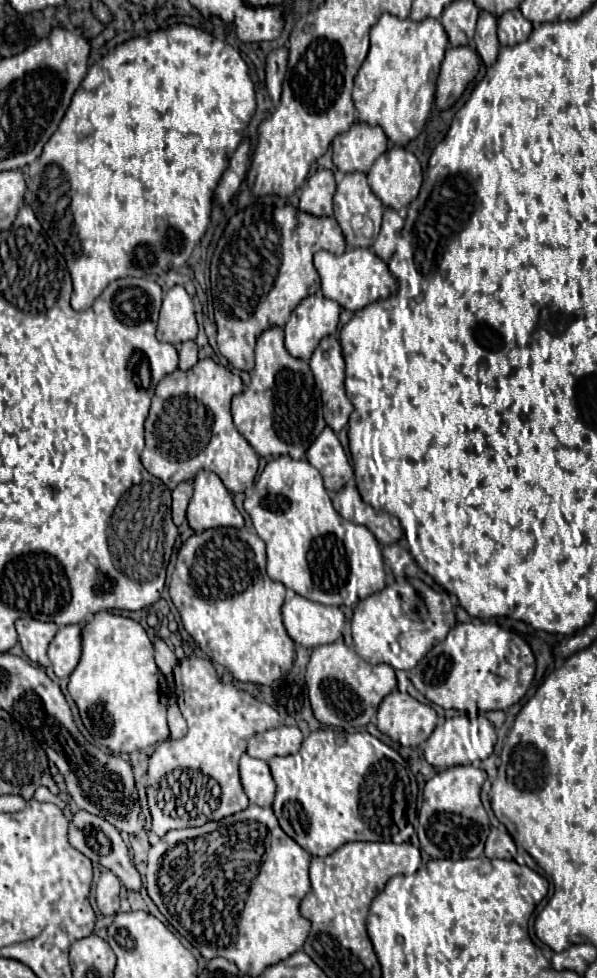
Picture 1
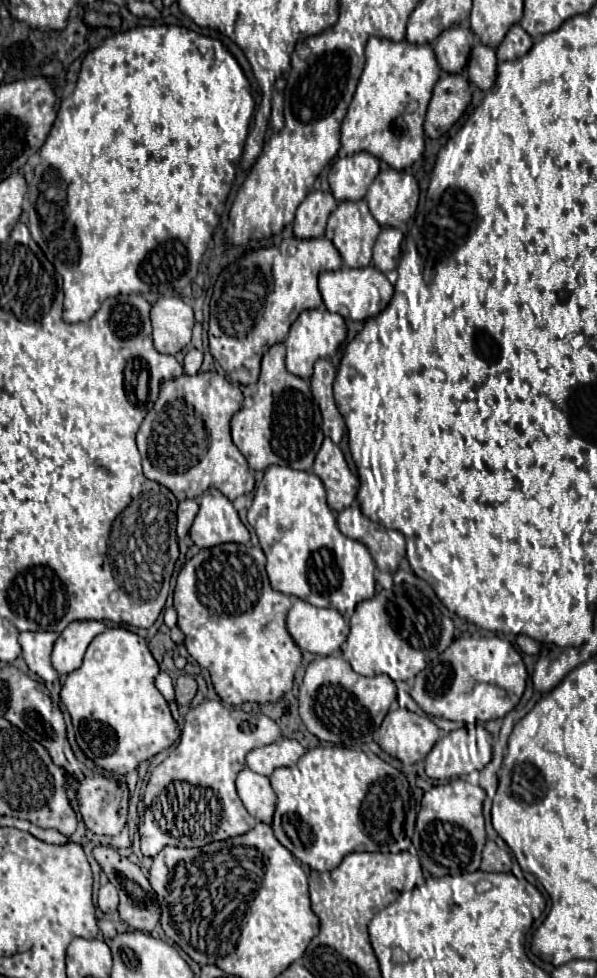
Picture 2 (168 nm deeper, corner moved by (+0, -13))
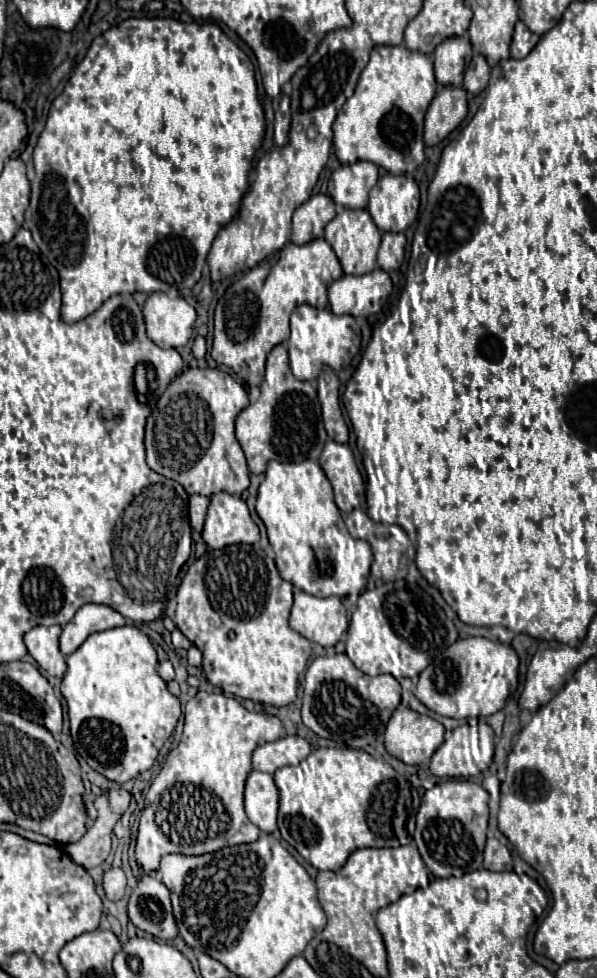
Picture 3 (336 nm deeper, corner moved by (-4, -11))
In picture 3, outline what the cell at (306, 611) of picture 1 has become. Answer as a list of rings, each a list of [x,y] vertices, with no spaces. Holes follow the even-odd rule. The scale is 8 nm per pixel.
[[[294,589],[290,627],[312,643],[334,647],[348,631],[348,611],[338,597],[314,597]]]

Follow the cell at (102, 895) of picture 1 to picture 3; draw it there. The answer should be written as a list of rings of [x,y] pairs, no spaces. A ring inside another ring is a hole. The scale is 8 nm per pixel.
[[[108,869],[108,871],[104,873],[102,885],[104,885],[106,899],[110,899],[110,901],[122,899],[124,889],[126,889],[126,877],[124,877],[124,871],[122,871],[122,869]]]

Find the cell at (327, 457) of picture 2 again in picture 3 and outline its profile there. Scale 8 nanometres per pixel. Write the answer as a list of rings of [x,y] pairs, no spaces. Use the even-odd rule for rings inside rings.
[[[330,439],[326,441],[318,463],[332,483],[338,509],[342,513],[350,513],[352,509],[356,509],[364,499],[364,479],[356,467],[352,449]]]

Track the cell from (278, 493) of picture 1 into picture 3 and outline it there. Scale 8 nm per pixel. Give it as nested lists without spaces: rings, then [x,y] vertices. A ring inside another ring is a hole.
[[[270,461],[258,488],[256,513],[266,525],[282,579],[318,597],[338,595],[342,599],[356,599],[366,589],[374,555],[370,555],[366,541],[348,535],[340,509],[334,503],[330,481],[316,461]]]

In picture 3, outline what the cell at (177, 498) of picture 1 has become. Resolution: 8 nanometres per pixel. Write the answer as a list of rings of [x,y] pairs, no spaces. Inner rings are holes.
[[[190,495],[190,501],[188,501],[188,515],[190,515],[190,527],[194,531],[202,531],[202,525],[204,525],[204,517],[206,517],[206,509],[208,509],[208,503],[210,499],[208,497],[202,497],[202,495]]]

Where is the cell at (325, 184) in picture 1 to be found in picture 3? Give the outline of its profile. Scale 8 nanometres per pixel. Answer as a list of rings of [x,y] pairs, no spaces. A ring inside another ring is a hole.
[[[312,195],[302,203],[292,217],[292,243],[304,245],[316,237],[324,235],[324,227],[334,219],[336,209],[334,201],[328,195]]]

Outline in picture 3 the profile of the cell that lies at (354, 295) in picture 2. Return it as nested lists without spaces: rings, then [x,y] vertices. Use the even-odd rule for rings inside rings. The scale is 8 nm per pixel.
[[[374,269],[366,275],[342,275],[328,287],[330,309],[336,315],[352,317],[380,313],[390,293],[392,279],[382,269]]]

